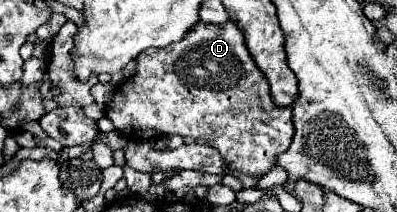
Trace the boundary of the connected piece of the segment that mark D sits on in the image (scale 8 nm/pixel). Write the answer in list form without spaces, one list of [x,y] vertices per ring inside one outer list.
[[[199,22],[185,40],[175,42],[165,50],[145,50],[145,54],[139,54],[137,74],[119,86],[107,108],[107,116],[129,140],[149,140],[163,134],[179,134],[183,138],[205,136],[225,162],[233,166],[233,172],[249,176],[267,174],[273,168],[275,158],[289,148],[295,132],[291,108],[285,110],[273,104],[269,82],[255,66],[255,60],[243,42],[243,34],[233,22],[227,22],[225,26]]]

